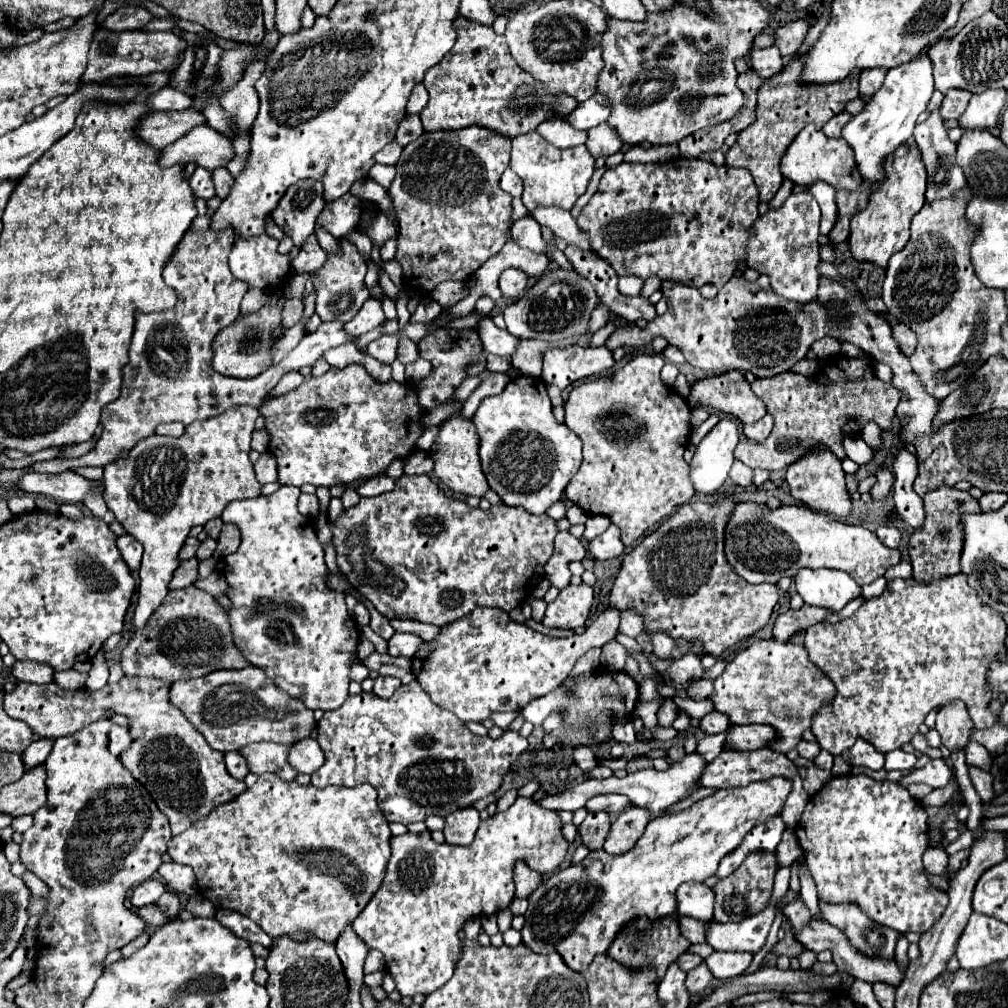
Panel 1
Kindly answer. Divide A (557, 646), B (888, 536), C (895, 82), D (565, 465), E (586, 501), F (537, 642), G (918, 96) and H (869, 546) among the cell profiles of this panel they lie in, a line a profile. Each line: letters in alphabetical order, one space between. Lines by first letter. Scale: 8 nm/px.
A F
B
C G
D
E
H

